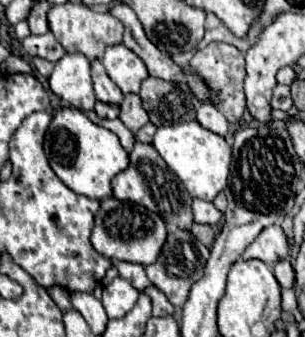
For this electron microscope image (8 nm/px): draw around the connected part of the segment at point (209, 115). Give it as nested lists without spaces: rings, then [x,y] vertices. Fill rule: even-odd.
[[[203,102],[199,106],[199,110],[197,110],[197,122],[203,128],[207,128],[207,130],[219,134],[219,136],[225,136],[227,130],[229,130],[229,124],[227,124],[225,116],[213,104],[207,104],[207,102]]]

